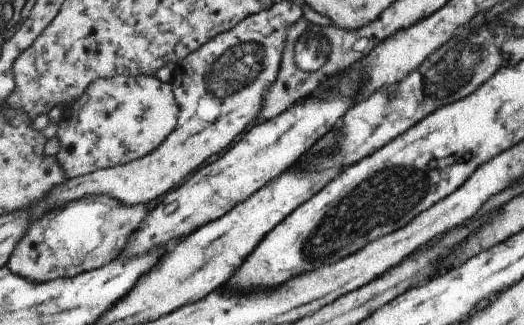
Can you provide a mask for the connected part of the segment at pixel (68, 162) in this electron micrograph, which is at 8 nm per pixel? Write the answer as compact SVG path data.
M116 74L111 78L94 80L84 93L63 109L57 137L60 151L56 157L66 178L77 178L99 169L129 164L154 151L174 131L179 114L171 82L162 82L156 76Z

